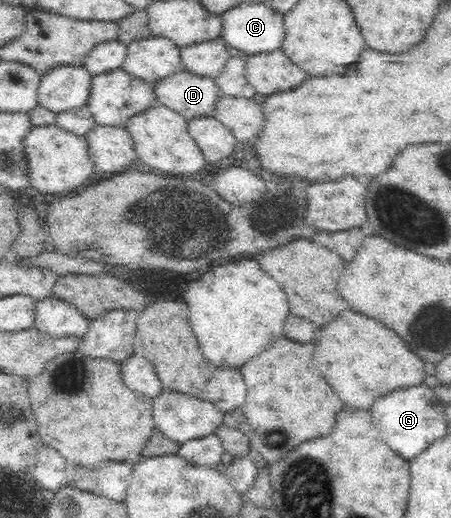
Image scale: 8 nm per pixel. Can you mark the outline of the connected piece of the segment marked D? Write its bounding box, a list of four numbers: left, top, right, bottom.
[153,69,225,120]

